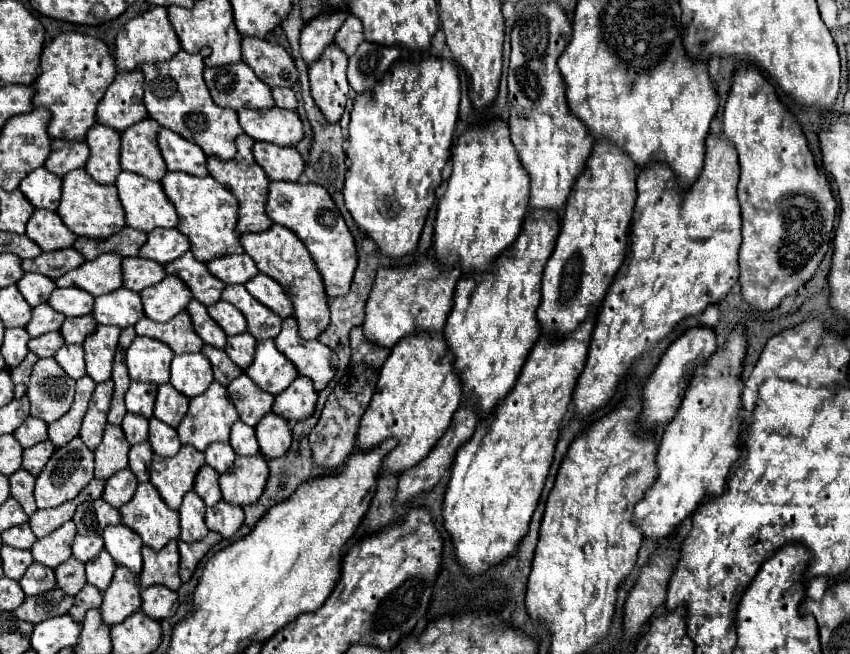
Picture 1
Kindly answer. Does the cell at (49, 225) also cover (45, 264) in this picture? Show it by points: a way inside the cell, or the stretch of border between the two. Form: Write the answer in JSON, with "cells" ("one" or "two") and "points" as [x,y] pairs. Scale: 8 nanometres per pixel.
{"cells":"two","points":[[42,252],[54,252],[55,250],[64,250],[65,248],[73,247]]}

